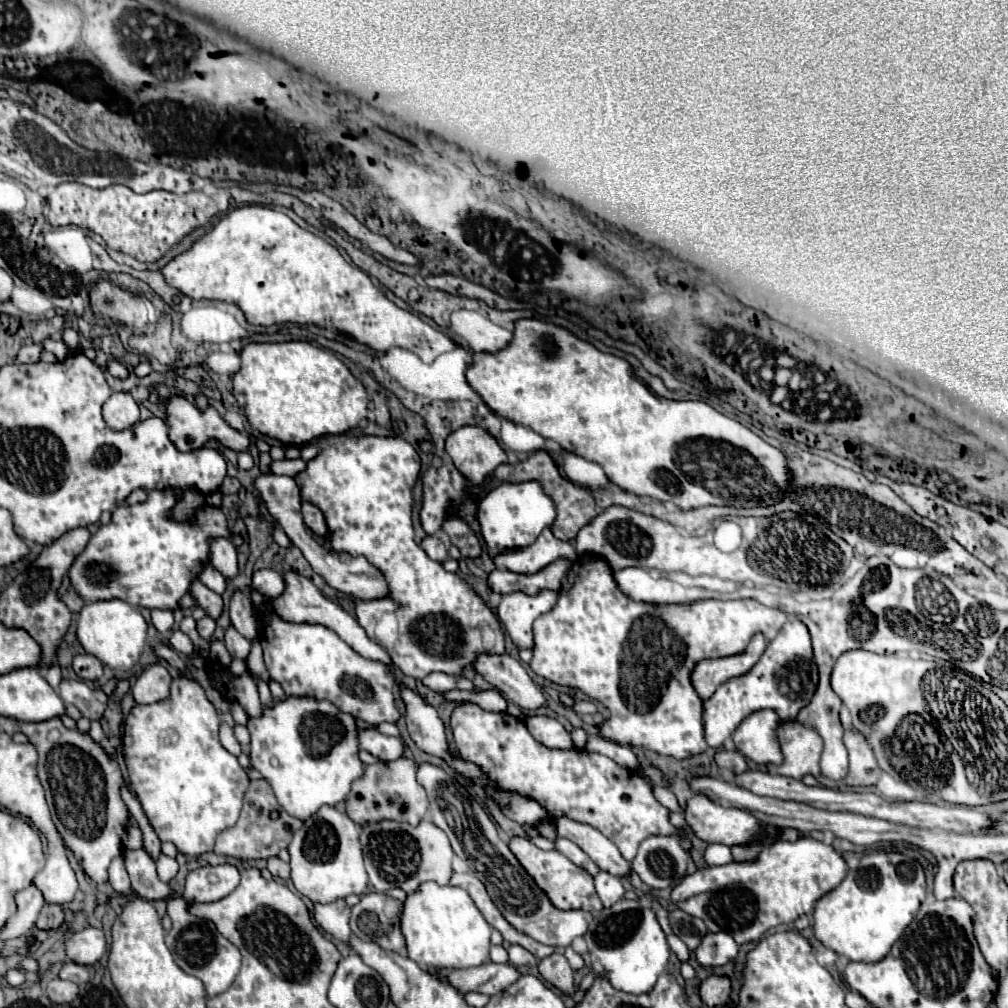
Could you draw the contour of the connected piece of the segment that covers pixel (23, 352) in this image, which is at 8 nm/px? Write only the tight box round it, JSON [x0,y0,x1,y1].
[18,344,42,362]

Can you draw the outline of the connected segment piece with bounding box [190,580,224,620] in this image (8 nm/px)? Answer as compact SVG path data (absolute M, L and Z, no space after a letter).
M194 580L194 582L192 582L190 592L194 594L198 606L200 606L210 618L218 620L218 618L222 616L222 608L224 608L224 604L222 604L222 596L220 596L220 594L212 592L210 588L206 588L200 580Z

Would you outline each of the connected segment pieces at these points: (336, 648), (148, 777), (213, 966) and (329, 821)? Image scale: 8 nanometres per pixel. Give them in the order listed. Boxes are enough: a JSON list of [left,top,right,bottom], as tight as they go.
[[250,596,400,726],[124,678,248,856],[166,898,240,996],[290,806,368,904]]

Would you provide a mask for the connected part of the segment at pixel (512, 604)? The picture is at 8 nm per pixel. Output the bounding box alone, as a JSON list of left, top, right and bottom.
[498,590,558,648]

